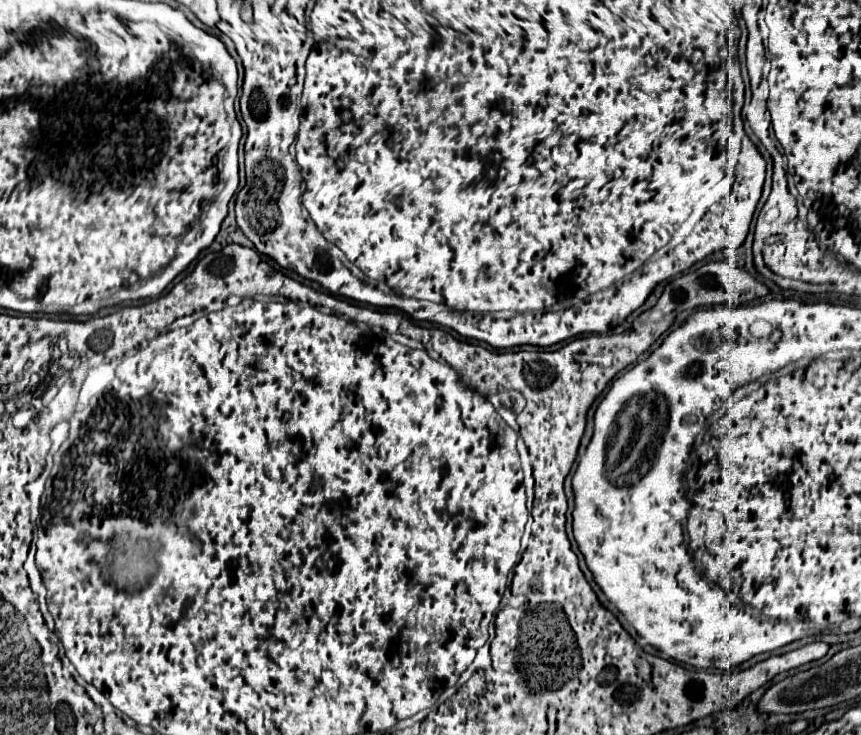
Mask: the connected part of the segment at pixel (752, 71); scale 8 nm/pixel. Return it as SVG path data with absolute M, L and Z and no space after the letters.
M749 34L748 36L748 41L746 45L746 64L747 64L748 74L750 78L750 83L751 83L751 78L753 78L753 84L761 83L761 81L763 80L762 69L765 64L765 47L763 45L763 41L760 35Z

